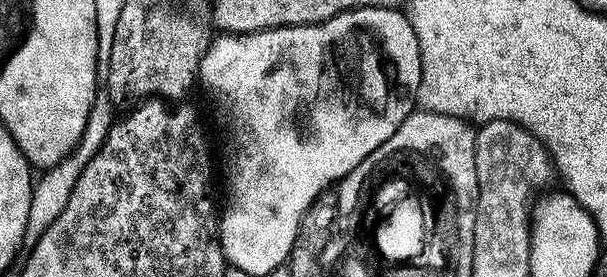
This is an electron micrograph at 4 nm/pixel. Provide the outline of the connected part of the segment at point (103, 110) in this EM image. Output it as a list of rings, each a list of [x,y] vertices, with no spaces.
[[[106,88],[96,91],[94,96],[93,108],[90,109],[89,120],[86,122],[85,132],[82,133],[82,139],[74,150],[62,159],[55,166],[48,167],[42,174],[40,180],[34,183],[31,191],[31,200],[29,208],[29,220],[26,224],[26,232],[23,234],[22,245],[26,249],[31,249],[37,244],[40,236],[47,231],[49,224],[53,222],[61,214],[68,203],[69,196],[72,194],[73,186],[77,182],[78,176],[92,160],[93,156],[101,148],[104,143],[105,136],[111,131],[111,126],[115,121],[113,115],[115,104],[111,101],[109,92]]]

